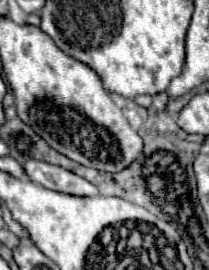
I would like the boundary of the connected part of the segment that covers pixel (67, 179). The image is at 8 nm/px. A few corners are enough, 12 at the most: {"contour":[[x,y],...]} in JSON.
{"contour":[[28,160],[24,172],[44,188],[96,196],[98,188],[60,166]]}

